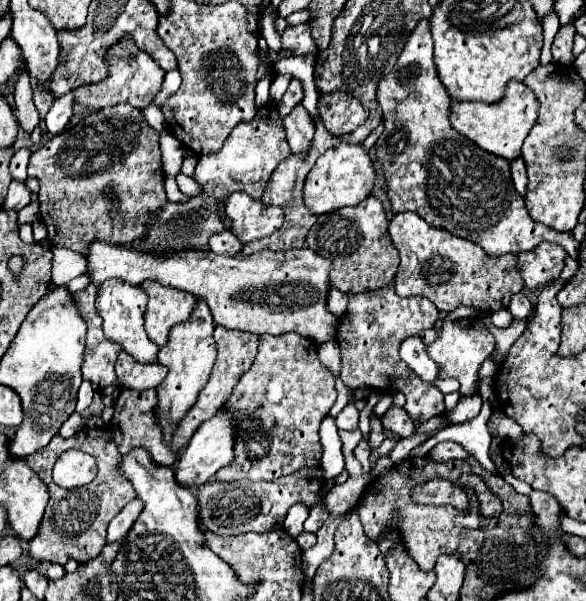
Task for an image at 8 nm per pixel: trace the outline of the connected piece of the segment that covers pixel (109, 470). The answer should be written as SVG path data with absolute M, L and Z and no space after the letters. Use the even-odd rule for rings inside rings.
M108 427L100 429L80 429L76 435L62 439L60 435L54 435L54 439L34 455L26 457L26 463L34 469L34 473L40 475L44 483L48 483L50 489L50 501L44 513L44 519L40 523L38 535L28 541L28 553L34 561L50 561L64 565L68 559L78 559L88 561L94 559L102 547L106 545L106 527L112 517L116 517L122 507L136 497L132 483L118 475L118 463L120 463L120 453L118 447L114 445L112 433ZM80 447L80 451L92 455L98 463L98 475L94 481L90 481L84 487L78 489L62 489L52 481L52 465L68 449Z

